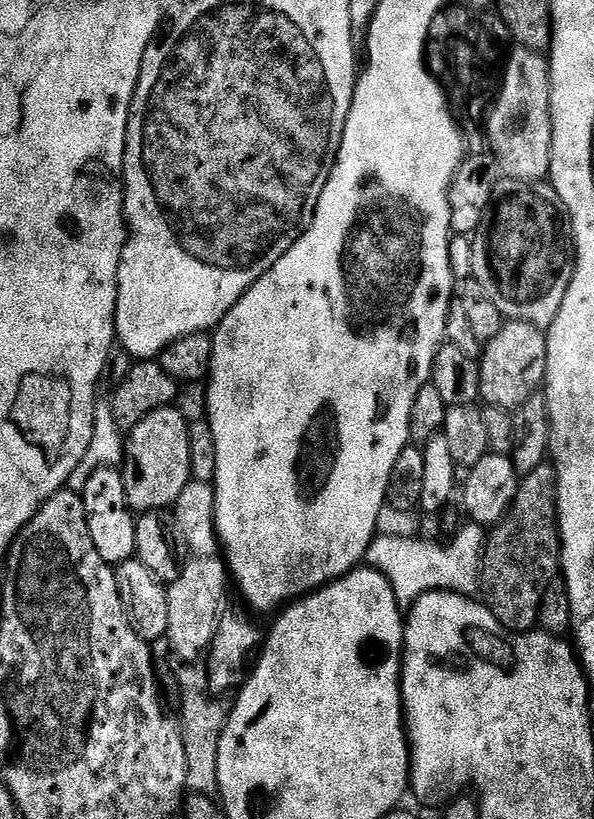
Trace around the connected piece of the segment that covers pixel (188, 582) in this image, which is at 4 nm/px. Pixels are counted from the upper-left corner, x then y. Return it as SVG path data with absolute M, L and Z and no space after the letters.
M204 556L193 557L184 565L184 570L178 581L169 585L167 610L170 612L168 619L168 634L167 638L171 642L173 653L182 660L195 663L199 661L203 654L211 647L216 623L219 620L224 605L226 596L226 582L229 583L230 573L227 569L227 563L219 557Z

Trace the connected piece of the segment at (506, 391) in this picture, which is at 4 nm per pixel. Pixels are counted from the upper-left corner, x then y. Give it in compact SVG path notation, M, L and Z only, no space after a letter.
M513 320L483 345L480 365L480 400L485 405L515 410L537 395L548 372L548 337L525 320Z

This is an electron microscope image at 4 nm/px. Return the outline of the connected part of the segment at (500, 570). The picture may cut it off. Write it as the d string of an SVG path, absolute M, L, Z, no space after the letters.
M545 462L521 479L511 510L486 536L478 592L482 603L504 628L531 632L537 627L544 597L561 575L561 555L556 469Z

